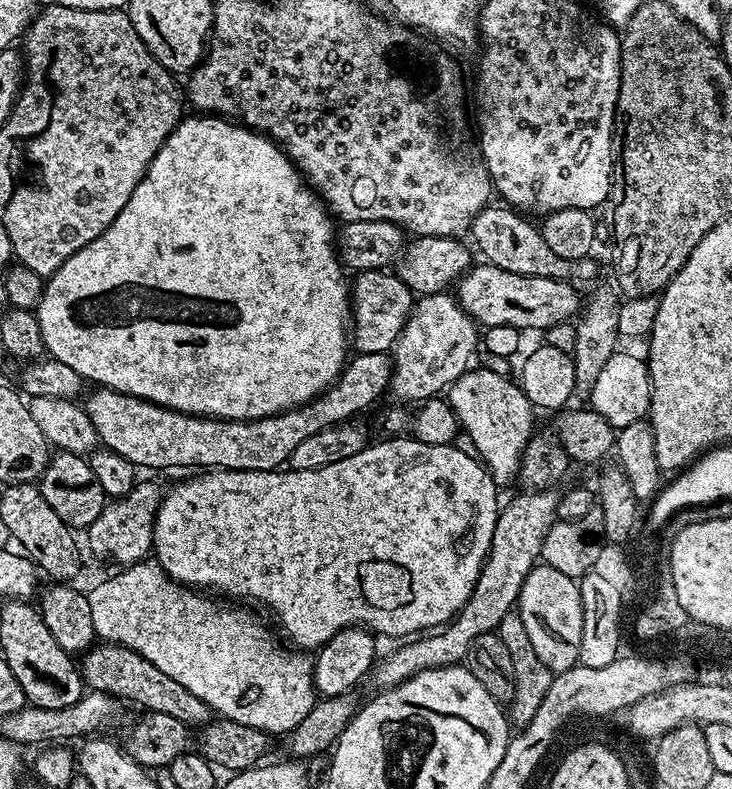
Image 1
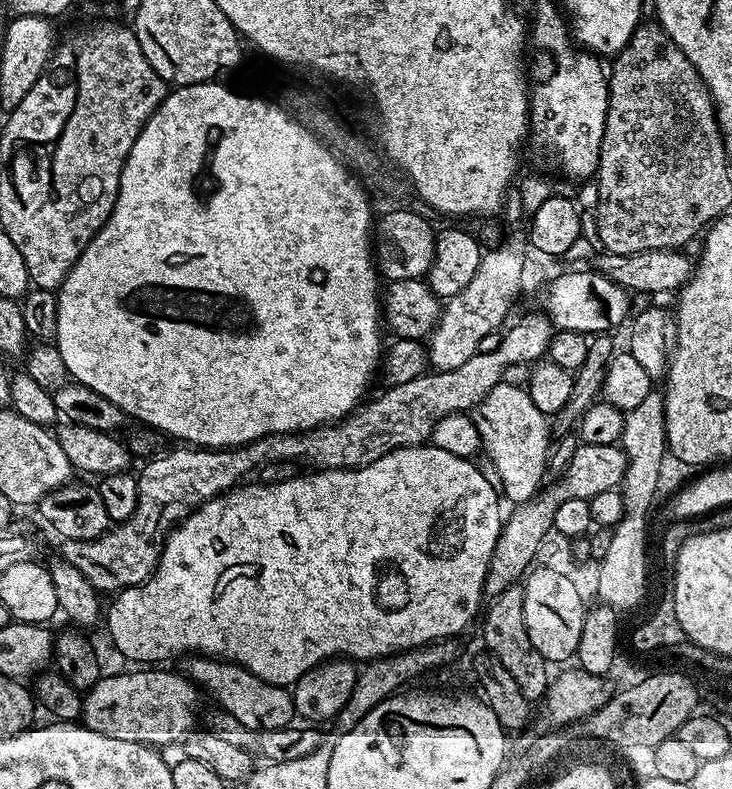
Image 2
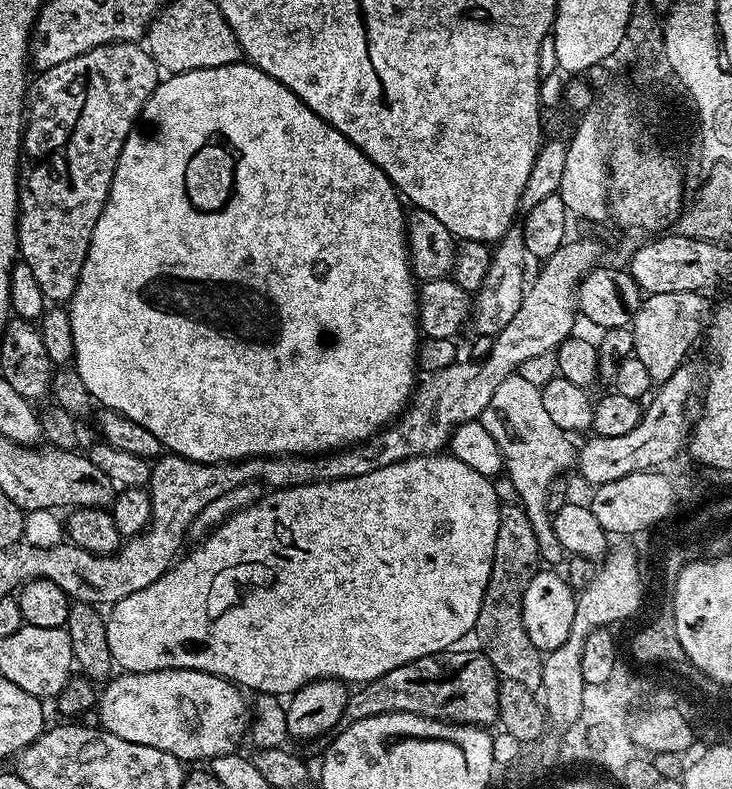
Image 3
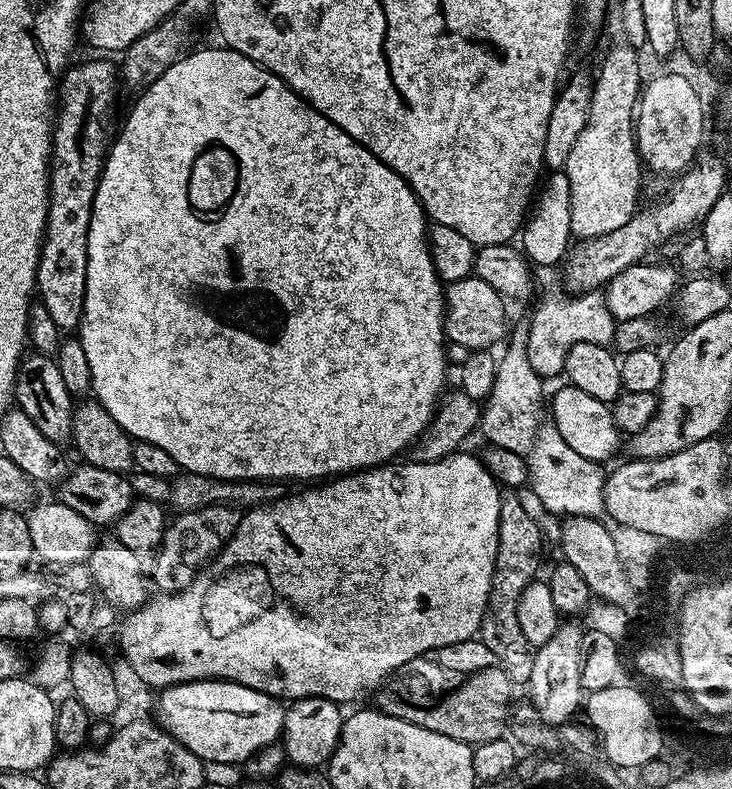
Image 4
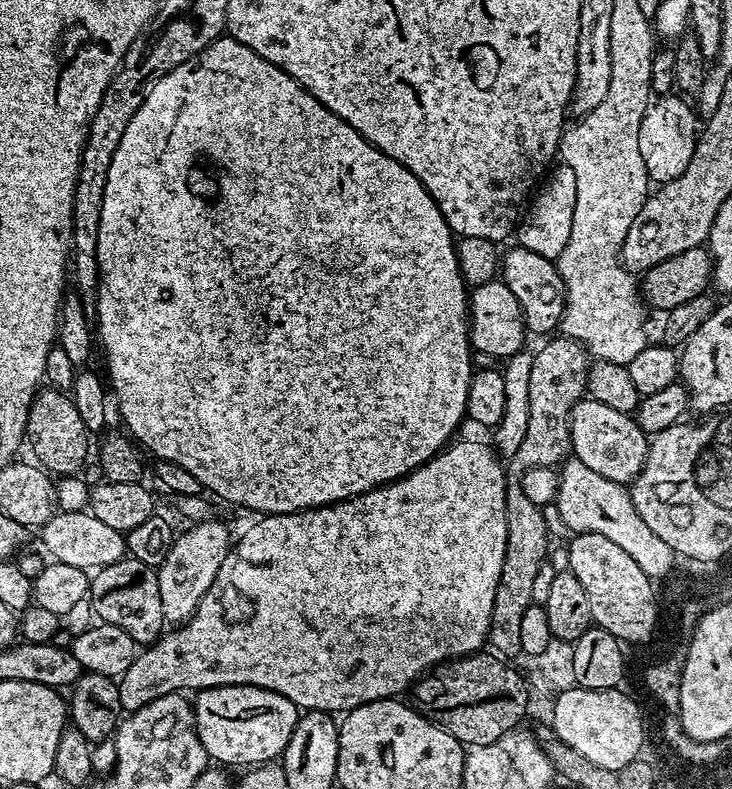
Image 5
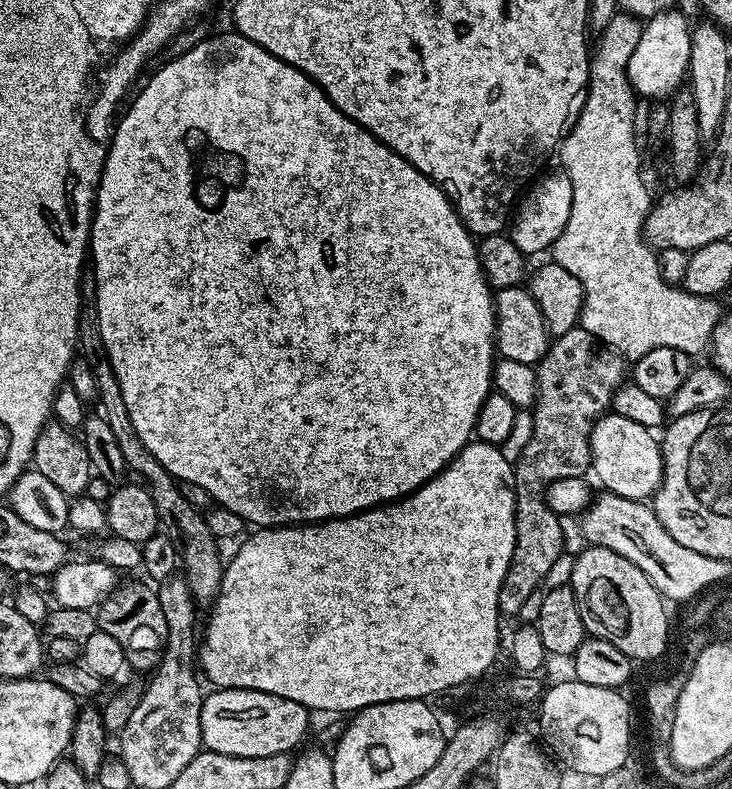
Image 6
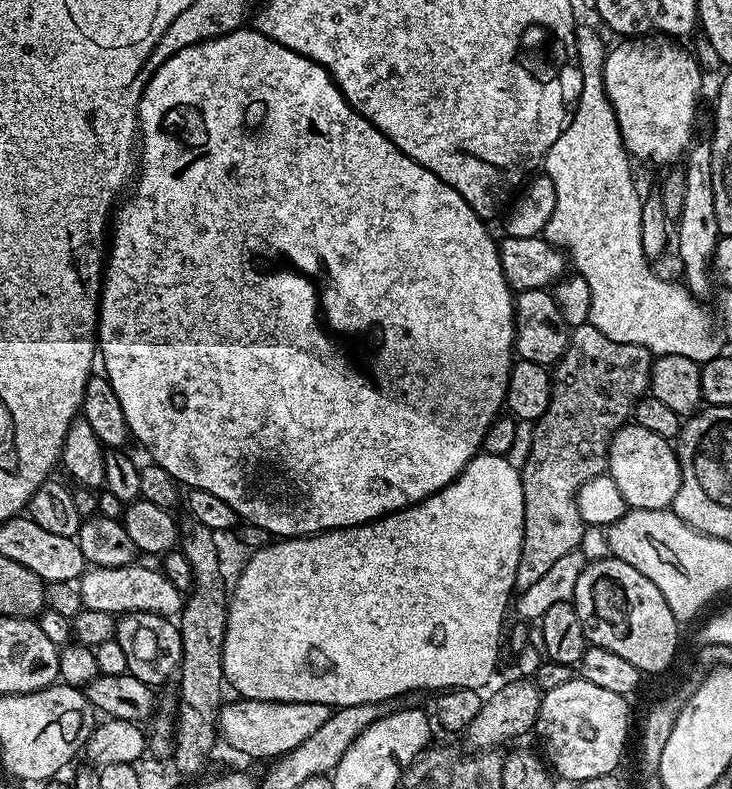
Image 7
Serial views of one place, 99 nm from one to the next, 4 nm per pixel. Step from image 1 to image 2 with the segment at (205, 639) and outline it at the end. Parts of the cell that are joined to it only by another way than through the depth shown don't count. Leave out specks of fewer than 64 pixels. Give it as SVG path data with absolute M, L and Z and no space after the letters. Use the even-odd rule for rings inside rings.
M197 655L189 660L192 661L188 664L187 675L201 689L209 688L216 695L215 703L230 714L234 714L234 718L244 722L248 728L253 730L282 728L293 721L292 693L287 687L267 684L265 680L259 680L240 665L219 658Z

